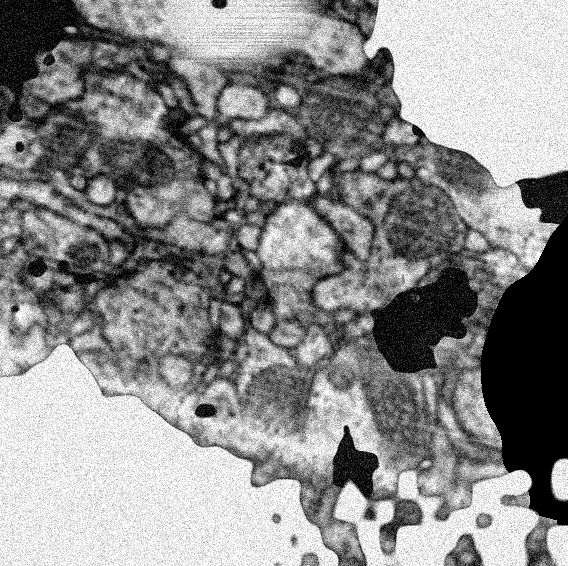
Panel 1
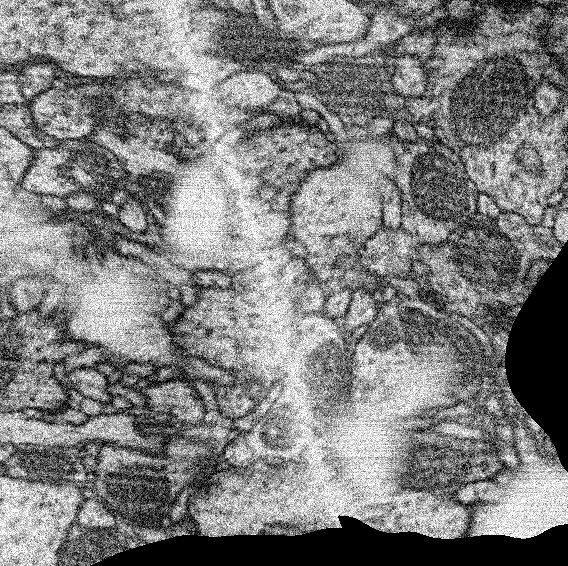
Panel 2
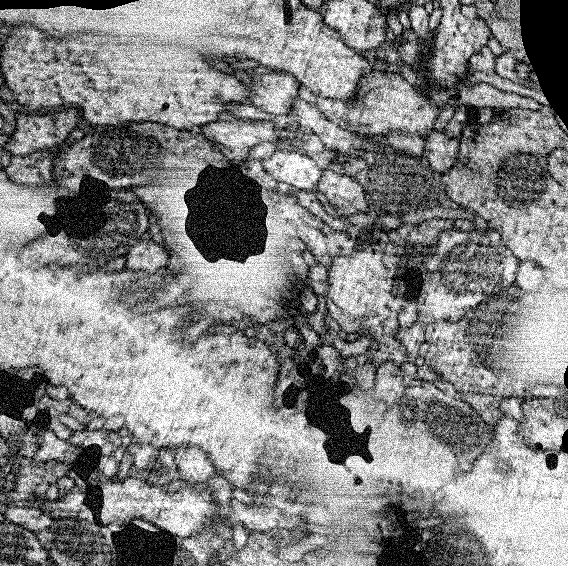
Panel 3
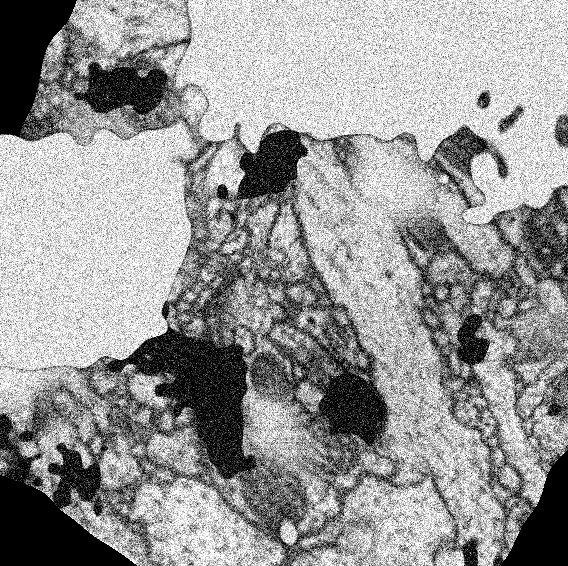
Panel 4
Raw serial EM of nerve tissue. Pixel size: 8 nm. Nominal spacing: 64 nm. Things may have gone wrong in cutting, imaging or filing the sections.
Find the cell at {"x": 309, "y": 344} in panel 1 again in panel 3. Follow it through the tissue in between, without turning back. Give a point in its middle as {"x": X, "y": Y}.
{"x": 388, "y": 386}

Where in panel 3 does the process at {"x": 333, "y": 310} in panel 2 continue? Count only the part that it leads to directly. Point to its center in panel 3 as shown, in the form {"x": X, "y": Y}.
{"x": 365, "y": 376}

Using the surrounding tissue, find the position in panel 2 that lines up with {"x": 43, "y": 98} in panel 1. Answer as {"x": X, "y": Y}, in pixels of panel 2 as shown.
{"x": 54, "y": 137}

